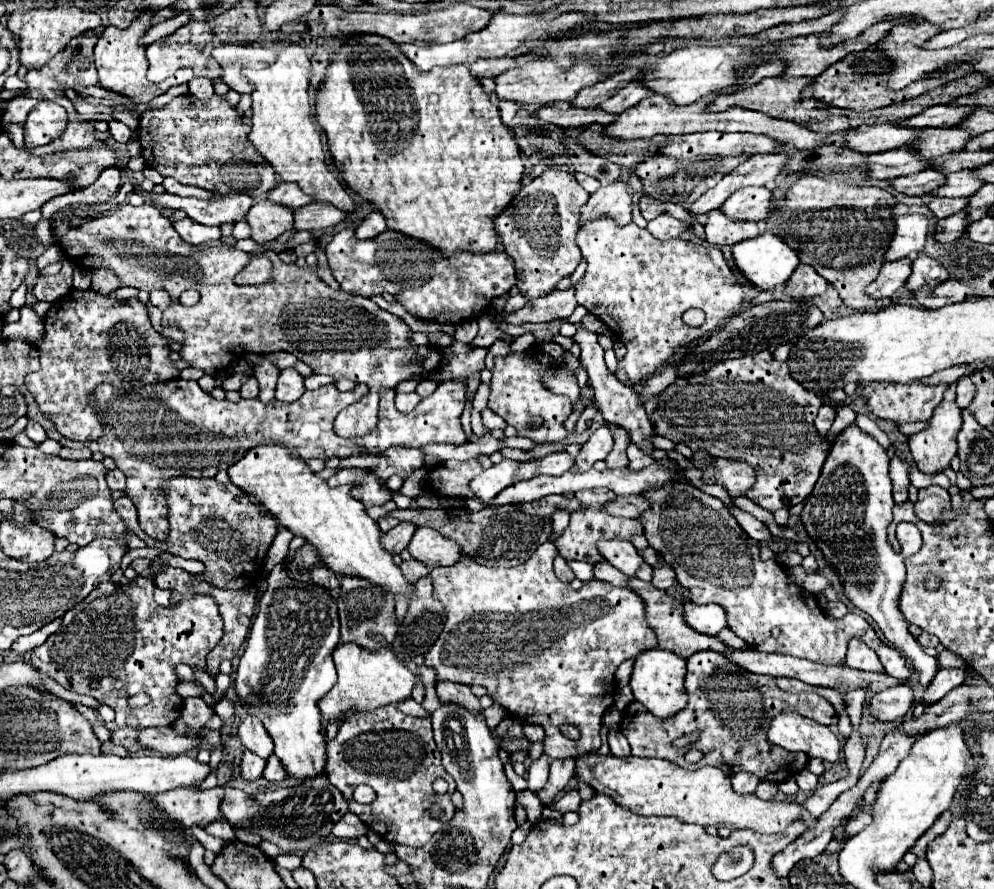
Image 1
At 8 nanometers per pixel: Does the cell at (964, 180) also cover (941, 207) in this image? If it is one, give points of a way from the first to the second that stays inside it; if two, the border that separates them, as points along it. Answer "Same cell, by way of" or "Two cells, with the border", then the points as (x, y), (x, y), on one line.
Two cells, with the border (928, 198), (942, 197), (951, 199), (967, 199)

